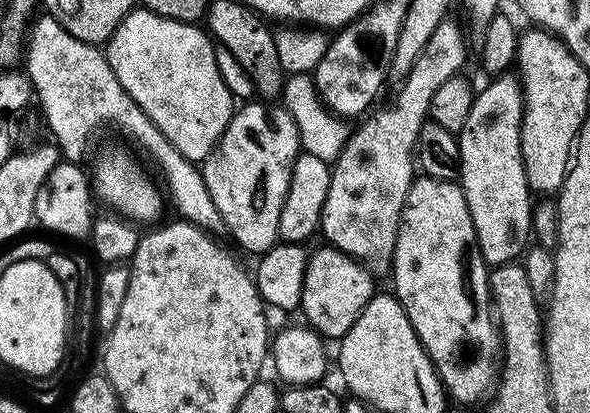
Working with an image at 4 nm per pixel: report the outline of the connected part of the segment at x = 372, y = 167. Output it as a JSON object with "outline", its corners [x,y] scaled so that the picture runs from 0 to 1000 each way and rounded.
{"outline":[[[758,41],[741,63],[737,80],[731,80],[724,109],[717,109],[717,128],[710,128],[692,182],[678,194],[675,211],[680,213],[666,252],[641,257],[631,276],[614,286],[603,300],[605,317],[602,308],[563,397],[561,458],[554,458],[554,487],[547,496],[542,567],[551,567],[549,586],[556,596],[571,598],[607,627],[634,661],[661,654],[680,518],[703,431],[710,312],[724,295],[731,235],[737,235],[739,220],[763,186],[783,179],[788,114],[792,85],[783,58],[780,65]]]}

